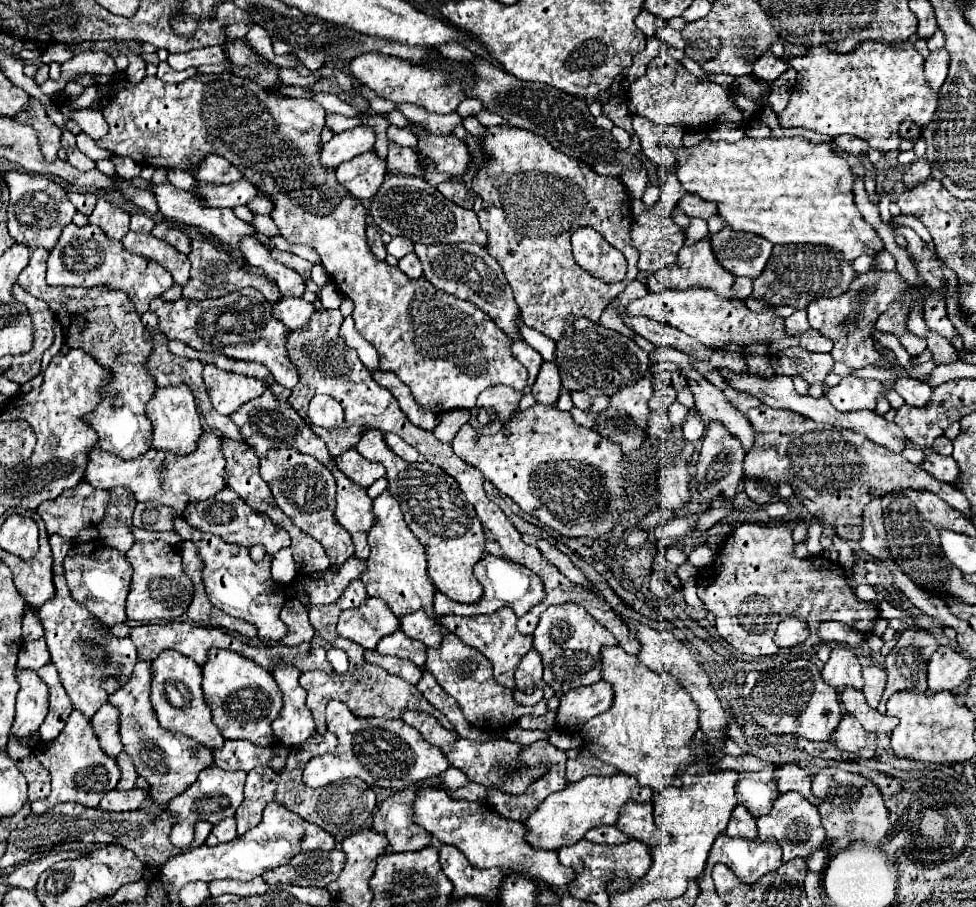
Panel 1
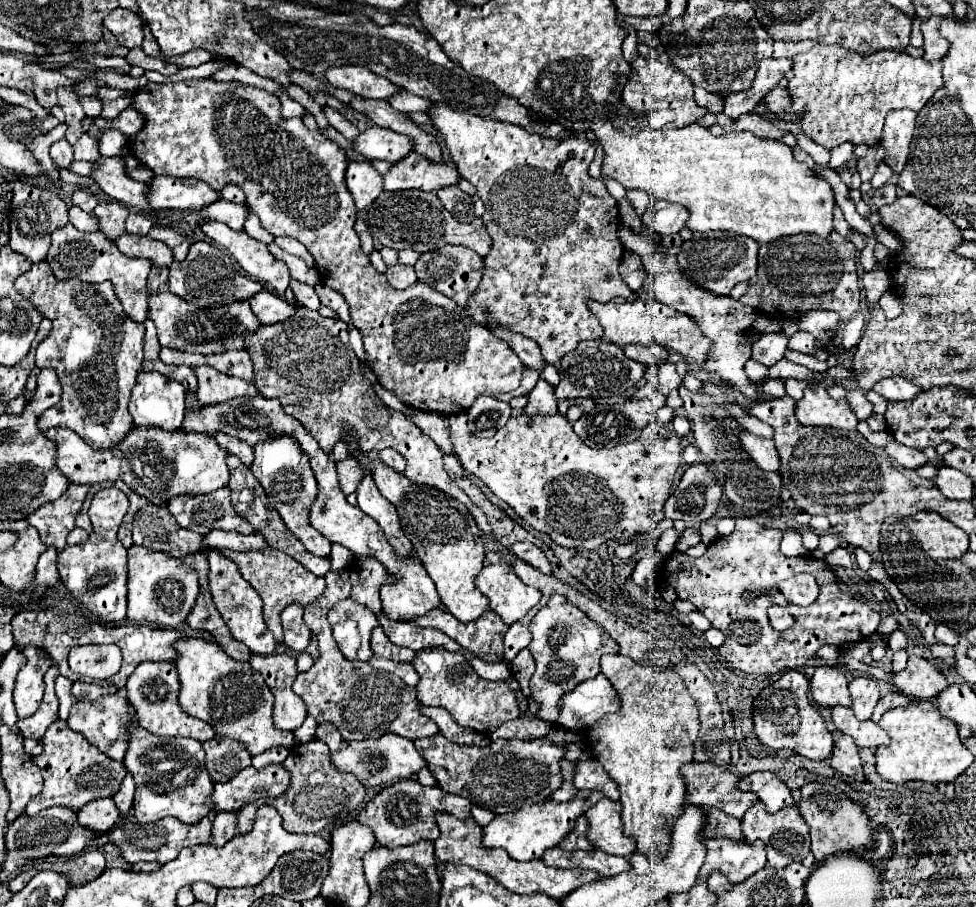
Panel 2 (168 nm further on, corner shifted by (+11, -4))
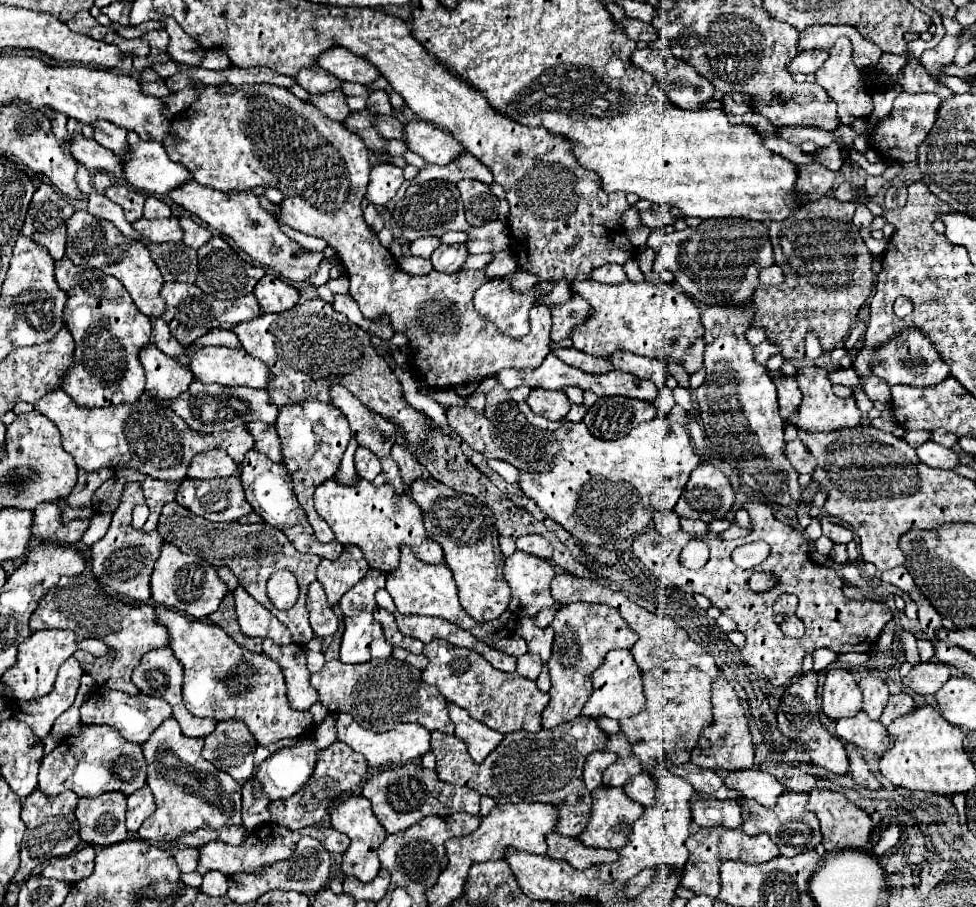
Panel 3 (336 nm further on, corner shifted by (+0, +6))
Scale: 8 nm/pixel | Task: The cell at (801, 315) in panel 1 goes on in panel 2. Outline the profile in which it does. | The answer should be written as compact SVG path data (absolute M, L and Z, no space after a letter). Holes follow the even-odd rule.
M784 331L760 335L760 339L756 343L752 343L752 357L756 361L760 361L762 365L772 367L776 361L780 361L784 357L786 343L788 343L788 335Z

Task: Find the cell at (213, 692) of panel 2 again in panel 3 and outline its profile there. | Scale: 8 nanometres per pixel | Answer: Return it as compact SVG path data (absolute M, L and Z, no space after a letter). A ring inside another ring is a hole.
M155 607L155 619L159 625L165 625L169 647L185 669L183 701L189 713L215 721L243 721L259 745L303 737L313 725L313 715L309 711L291 709L285 677L277 661L241 647L213 623L191 621L165 607Z

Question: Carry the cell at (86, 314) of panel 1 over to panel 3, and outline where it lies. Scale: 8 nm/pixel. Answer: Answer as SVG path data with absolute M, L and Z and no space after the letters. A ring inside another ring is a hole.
M63 257L55 261L55 279L69 295L65 321L75 339L77 357L77 365L71 367L63 389L83 407L135 403L145 389L145 375L137 357L139 349L149 343L151 319L135 307L123 283L111 275L103 275L103 271L81 269Z

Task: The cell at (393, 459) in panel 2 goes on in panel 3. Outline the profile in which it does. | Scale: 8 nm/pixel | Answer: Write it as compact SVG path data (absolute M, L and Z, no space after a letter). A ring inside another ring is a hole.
M395 445L395 447L393 447L393 459L395 459L395 461L399 463L399 467L401 467L405 485L411 485L413 481L421 479L421 475L423 475L421 463L415 459L415 455L413 455L405 445Z

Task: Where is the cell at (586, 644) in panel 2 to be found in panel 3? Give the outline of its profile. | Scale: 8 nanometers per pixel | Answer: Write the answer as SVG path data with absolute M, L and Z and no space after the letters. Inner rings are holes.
M571 603L557 611L551 627L555 629L553 655L549 659L549 673L553 687L549 691L551 701L543 711L545 729L553 729L561 723L575 719L593 693L591 673L603 663L605 655L611 649L631 649L637 641L637 633L627 625L627 621L619 615L619 611L607 605Z

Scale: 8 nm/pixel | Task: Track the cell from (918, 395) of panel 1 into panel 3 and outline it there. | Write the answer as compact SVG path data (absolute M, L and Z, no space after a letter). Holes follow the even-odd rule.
M905 327L891 339L891 343L883 343L873 359L871 359L871 371L881 377L885 383L893 385L911 385L911 387L931 387L947 379L949 367L943 363L939 353L933 349L933 343L915 327Z

